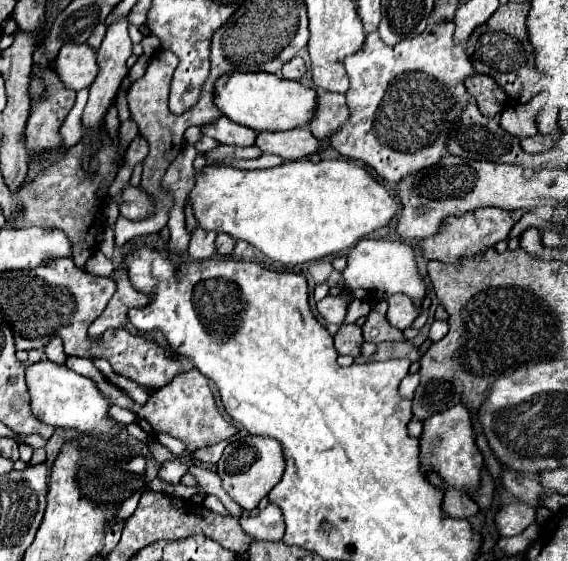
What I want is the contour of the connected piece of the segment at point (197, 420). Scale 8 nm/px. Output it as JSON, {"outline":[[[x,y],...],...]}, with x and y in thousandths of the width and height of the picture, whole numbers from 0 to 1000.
{"outline":[[[118,638],[118,656],[132,660],[136,667],[146,667],[153,674],[164,674],[171,692],[181,699],[185,709],[192,709],[199,720],[206,720],[213,727],[231,731],[238,742],[259,749],[269,759],[273,770],[287,770],[287,774],[315,781],[326,791],[326,799],[336,802],[336,806],[347,802],[347,799],[357,799],[357,795],[371,795],[371,791],[393,788],[393,784],[403,788],[421,770],[410,752],[396,749],[386,738],[386,731],[379,724],[379,713],[375,713],[375,702],[371,702],[371,692],[368,692],[368,677],[347,656],[340,656],[340,660],[333,660],[326,667],[308,670],[305,681],[298,681],[294,688],[273,695],[255,720],[238,717],[213,692],[206,692],[195,681],[188,681],[181,663],[157,638]]]}

